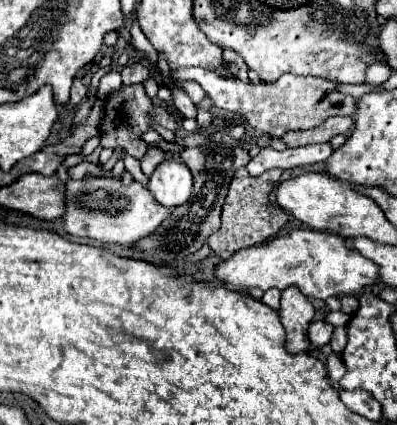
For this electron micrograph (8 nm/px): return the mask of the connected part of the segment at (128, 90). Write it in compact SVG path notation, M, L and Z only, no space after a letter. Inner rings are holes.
M121 85L119 89L111 91L105 100L105 115L99 127L101 135L101 147L103 149L123 149L127 155L135 159L143 159L145 153L145 141L141 135L151 129L151 123L159 123L165 129L175 131L177 129L177 119L173 113L169 113L165 107L153 105L153 101L147 97L143 85Z

